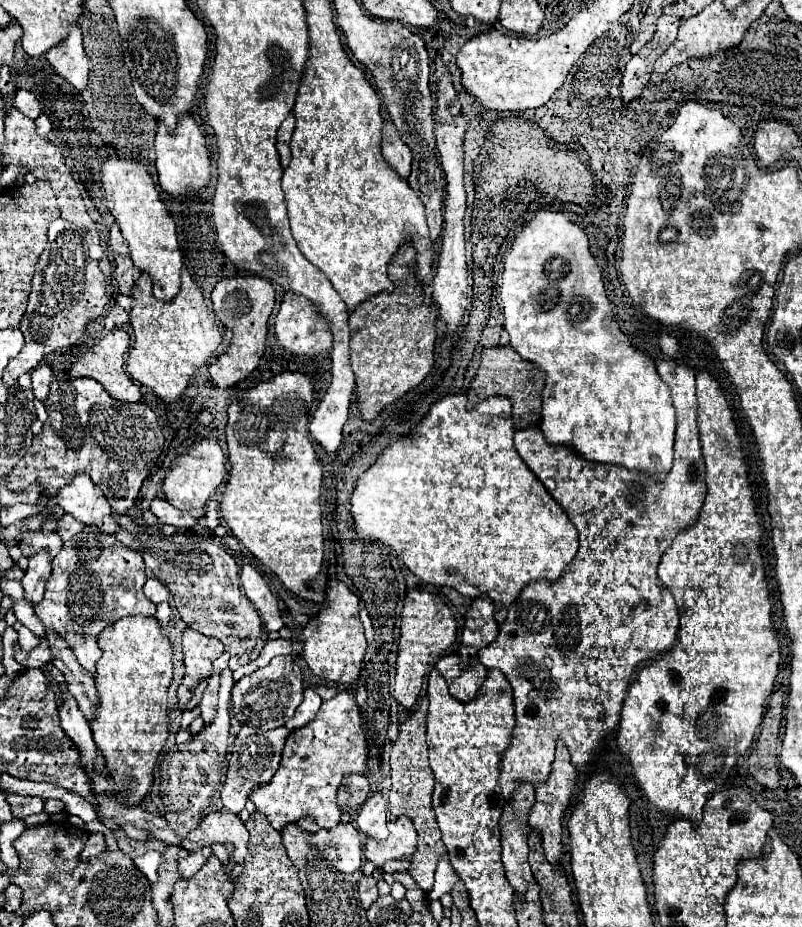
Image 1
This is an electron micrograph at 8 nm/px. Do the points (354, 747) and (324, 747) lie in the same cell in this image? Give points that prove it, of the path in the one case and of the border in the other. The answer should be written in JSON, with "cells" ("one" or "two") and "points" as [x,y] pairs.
{"cells":"one","points":[[339,748]]}

